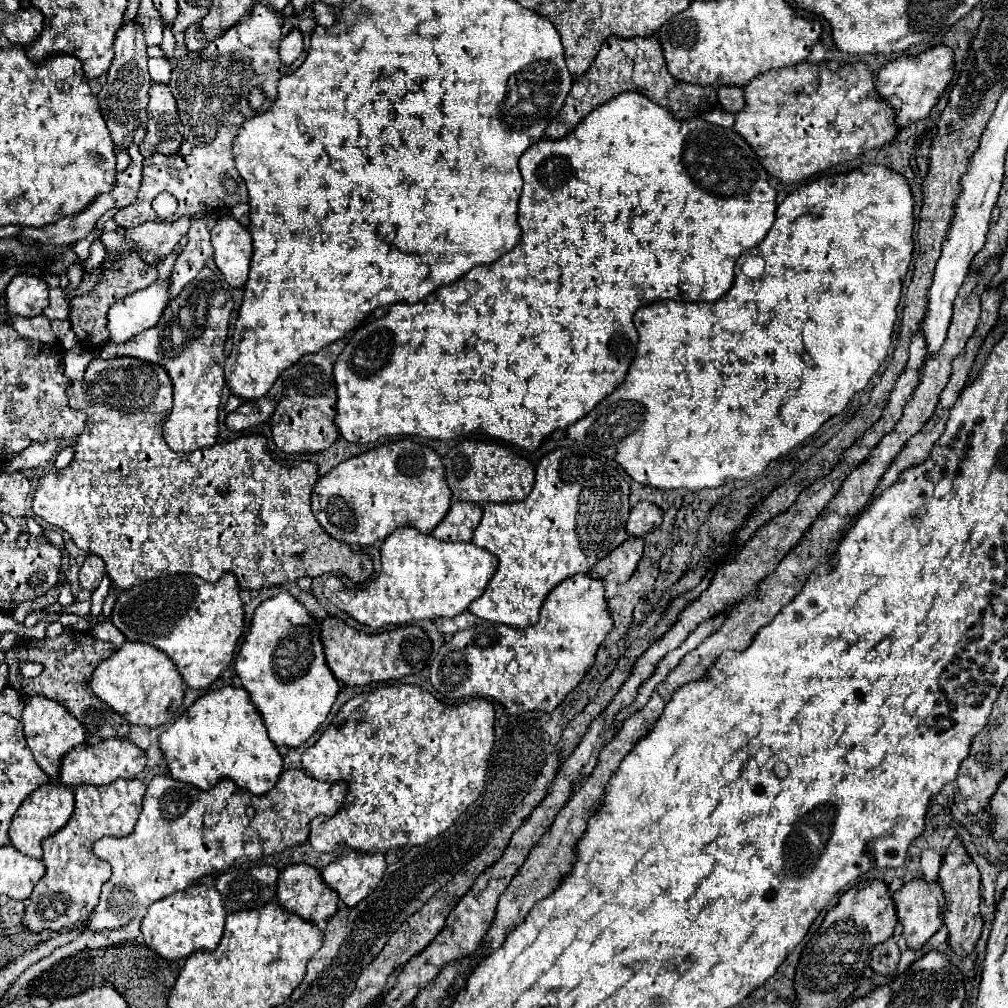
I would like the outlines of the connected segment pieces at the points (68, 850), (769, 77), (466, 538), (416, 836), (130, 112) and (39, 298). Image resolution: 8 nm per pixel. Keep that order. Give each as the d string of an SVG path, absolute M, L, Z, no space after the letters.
M138 778L134 780L116 780L106 786L78 786L76 808L68 824L56 834L42 840L44 866L46 874L36 884L34 892L28 898L26 910L20 918L22 928L28 932L72 928L78 922L86 922L100 898L100 888L110 876L108 862L102 862L94 856L92 844L102 836L128 836L134 830L138 814L142 810L142 796L146 784Z
M810 62L772 70L760 74L748 86L744 86L744 100L746 104L736 114L734 130L750 144L764 170L782 184L806 180L822 170L828 170L830 166L850 162L870 148L888 146L898 132L892 108L888 108L888 102L876 96L872 74L862 62L846 64L838 72L830 72L826 64Z
M454 502L444 520L432 532L434 538L446 542L470 542L482 518L482 508L472 502Z
M400 684L400 686L380 686L368 692L362 692L358 696L354 696L352 700L348 700L342 710L334 716L334 720L330 722L330 726L324 730L324 734L320 736L320 740L306 748L306 752L302 754L302 768L308 776L312 778L322 778L326 782L346 782L348 784L348 796L344 802L344 808L328 818L328 816L318 816L310 822L310 836L308 842L312 844L312 848L316 852L332 852L338 846L346 846L358 852L386 852L392 848L402 848L402 846L420 846L426 844L428 840L432 840L434 836L442 834L444 830L448 830L458 818L460 814L480 796L482 784L485 782L486 770L488 770L488 758L494 746L494 708L488 700L484 698L470 698L466 702L454 704L454 706L446 706L442 702L438 702L432 694L428 694L426 690L422 690L420 686L410 686L410 684Z
M128 20L122 24L122 28L116 32L114 40L114 60L106 74L106 84L98 94L102 116L108 124L108 130L112 134L112 140L116 146L128 148L134 140L134 130L140 126L138 112L142 112L148 106L148 88L150 88L150 74L146 68L146 38L144 30L136 20Z
M16 274L6 288L10 316L40 316L48 306L48 284L38 276Z

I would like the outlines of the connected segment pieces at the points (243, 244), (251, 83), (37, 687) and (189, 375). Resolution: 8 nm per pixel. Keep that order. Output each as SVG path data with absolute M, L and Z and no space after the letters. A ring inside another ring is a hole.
M222 216L210 234L214 262L224 276L224 282L232 288L242 288L248 280L252 260L252 236L248 228L238 224L232 216Z
M256 4L238 24L228 28L220 38L210 42L206 48L198 52L188 52L184 58L176 62L170 76L170 90L178 104L178 114L184 124L184 140L176 154L160 154L154 152L144 160L142 182L138 190L138 198L128 208L122 208L114 222L120 228L134 228L136 224L158 220L152 210L152 200L160 192L170 192L178 198L176 218L180 216L202 216L214 210L232 208L238 202L246 202L246 184L240 180L236 172L230 146L240 130L240 124L254 116L254 110L248 104L248 94L254 86L260 86L262 92L270 92L276 96L280 76L290 72L290 66L282 64L278 54L280 40L294 28L306 34L316 26L316 18L312 8L308 6L302 14L284 16L276 12L270 4ZM230 176L240 186L236 186L236 194L224 192L222 178Z
M64 630L60 636L56 638L44 638L44 640L20 640L14 648L10 648L6 652L4 662L8 664L10 672L8 672L8 686L12 690L16 690L18 694L32 698L32 696L42 696L42 698L50 698L56 700L58 704L62 704L84 728L88 734L98 736L98 738L126 738L130 724L120 718L116 712L112 712L112 708L108 708L96 694L90 692L88 684L90 676L94 672L94 668L110 658L116 652L116 646L110 642L102 642L90 634L78 632L78 630ZM20 662L38 662L44 666L42 674L24 682L20 686L20 674L18 674L18 664Z
M202 268L168 304L154 328L136 334L132 340L104 344L96 350L98 358L132 356L158 364L168 372L174 388L174 408L164 422L164 440L174 452L194 452L218 440L218 408L224 388L224 342L232 304L232 296L222 288L218 276L210 268Z

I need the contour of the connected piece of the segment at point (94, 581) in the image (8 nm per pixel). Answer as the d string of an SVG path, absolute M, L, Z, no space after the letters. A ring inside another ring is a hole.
M86 556L84 566L80 568L80 586L84 590L94 592L98 588L98 584L104 578L104 562L100 560L100 556Z

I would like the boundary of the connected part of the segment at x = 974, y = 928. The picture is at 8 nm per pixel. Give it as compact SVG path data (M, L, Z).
M956 836L944 858L942 858L942 866L940 866L940 886L944 890L944 898L946 898L946 906L944 906L944 924L950 932L950 946L954 948L956 954L960 956L968 956L968 952L972 952L972 948L976 946L976 940L980 938L982 932L982 916L980 916L980 872L976 868L976 864L972 862L972 858L968 856L962 840Z

